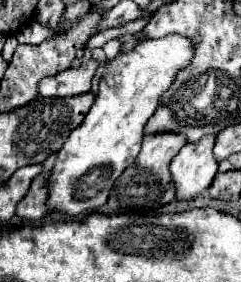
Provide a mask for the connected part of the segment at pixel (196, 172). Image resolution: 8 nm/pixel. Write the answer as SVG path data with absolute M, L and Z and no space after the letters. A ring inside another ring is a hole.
M209 135L197 143L187 143L173 159L171 173L179 199L193 199L213 183L219 167L213 155L215 139L217 135Z

